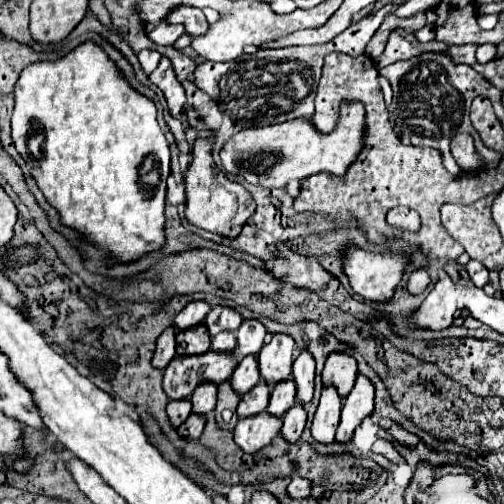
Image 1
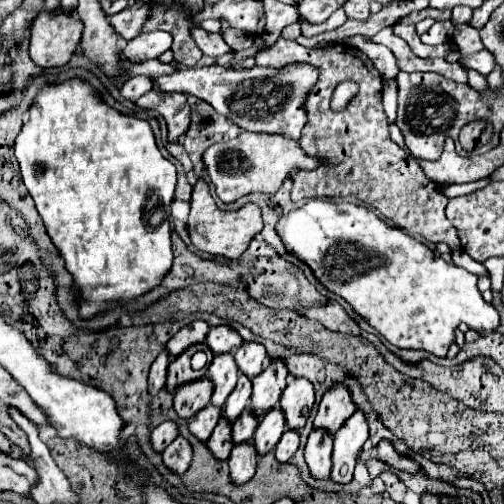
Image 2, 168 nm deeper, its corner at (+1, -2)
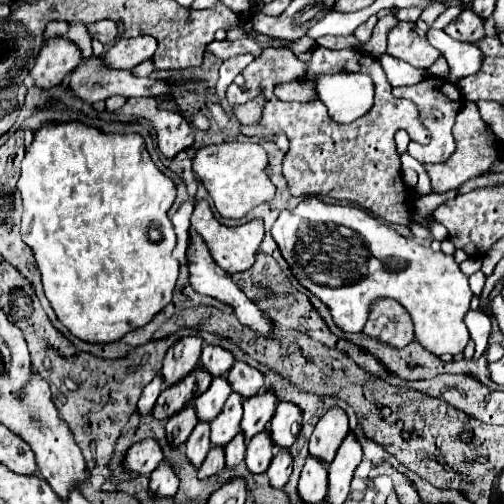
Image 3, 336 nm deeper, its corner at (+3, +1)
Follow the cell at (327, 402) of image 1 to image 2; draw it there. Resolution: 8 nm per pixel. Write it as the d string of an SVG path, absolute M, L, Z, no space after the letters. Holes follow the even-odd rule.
M311 431L307 447L305 447L305 463L309 467L309 473L315 479L327 479L331 473L331 449L333 439L325 435L325 431Z

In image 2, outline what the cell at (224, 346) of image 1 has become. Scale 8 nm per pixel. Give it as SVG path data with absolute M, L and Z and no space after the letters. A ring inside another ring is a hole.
M215 355L213 363L209 365L207 377L213 383L211 405L221 409L239 379L239 371L237 371L237 365L233 363L233 355Z

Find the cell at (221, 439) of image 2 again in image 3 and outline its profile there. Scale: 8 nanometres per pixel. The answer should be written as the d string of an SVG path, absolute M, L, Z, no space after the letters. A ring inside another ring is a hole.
M211 448L207 454L207 460L203 460L199 468L199 478L209 478L225 468L225 454L223 448Z

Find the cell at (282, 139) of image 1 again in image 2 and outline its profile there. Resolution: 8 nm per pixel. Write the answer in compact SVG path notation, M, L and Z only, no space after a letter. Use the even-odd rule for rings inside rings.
M241 133L235 139L211 145L203 153L203 163L211 177L211 183L215 185L217 197L223 203L233 203L249 193L277 193L283 181L291 175L291 169L313 169L319 165L297 147L297 141L281 139L281 135L273 137L251 133Z

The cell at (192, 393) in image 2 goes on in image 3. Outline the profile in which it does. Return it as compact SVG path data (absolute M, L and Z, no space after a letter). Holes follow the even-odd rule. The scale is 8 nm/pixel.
M191 402L191 404L187 404L187 408L183 408L183 412L179 412L179 416L171 416L171 420L167 420L167 424L165 424L167 438L175 446L179 446L181 442L185 442L189 438L189 434L197 422L199 422L199 418L195 416L195 408Z

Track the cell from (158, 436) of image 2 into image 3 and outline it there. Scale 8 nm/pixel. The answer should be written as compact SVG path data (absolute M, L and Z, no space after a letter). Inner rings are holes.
M145 438L133 444L125 456L125 468L137 474L151 474L163 460L163 450L155 438Z

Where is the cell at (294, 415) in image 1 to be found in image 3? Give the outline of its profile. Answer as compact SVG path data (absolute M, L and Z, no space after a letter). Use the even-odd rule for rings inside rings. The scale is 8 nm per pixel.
M279 448L277 456L271 460L269 468L267 468L267 474L269 474L269 480L275 488L283 488L287 484L287 478L291 474L291 466L293 466L293 460L291 460L291 454L289 450L285 448Z

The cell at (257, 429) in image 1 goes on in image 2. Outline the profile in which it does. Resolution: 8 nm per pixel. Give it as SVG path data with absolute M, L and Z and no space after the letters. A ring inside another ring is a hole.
M243 443L241 447L233 447L229 455L229 475L233 485L245 485L255 475L257 453L253 451L251 443Z

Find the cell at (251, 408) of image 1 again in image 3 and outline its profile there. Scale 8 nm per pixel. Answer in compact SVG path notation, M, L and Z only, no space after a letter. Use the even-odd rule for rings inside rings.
M239 432L235 440L231 440L231 444L227 444L225 448L225 462L227 466L235 466L243 462L243 458L245 458L245 436Z

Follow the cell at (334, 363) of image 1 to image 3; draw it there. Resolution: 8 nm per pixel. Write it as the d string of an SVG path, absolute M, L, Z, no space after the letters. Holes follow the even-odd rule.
M339 406L329 408L313 428L313 434L309 438L309 452L329 464L347 432L349 432L347 414Z

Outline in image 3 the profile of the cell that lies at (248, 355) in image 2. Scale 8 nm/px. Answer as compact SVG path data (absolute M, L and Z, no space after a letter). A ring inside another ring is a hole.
M237 360L231 366L231 372L227 374L227 380L231 382L233 392L241 394L243 398L249 398L249 396L261 392L263 386L265 386L263 374L257 368L253 368L253 366L249 366L247 362L241 362L241 360Z

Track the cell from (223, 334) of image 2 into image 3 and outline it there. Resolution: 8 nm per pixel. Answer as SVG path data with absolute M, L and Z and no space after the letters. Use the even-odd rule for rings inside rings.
M205 344L203 346L203 354L201 354L201 366L211 374L211 376L223 376L229 372L229 368L233 366L235 358L229 350L221 348L221 346L213 346L213 344Z

